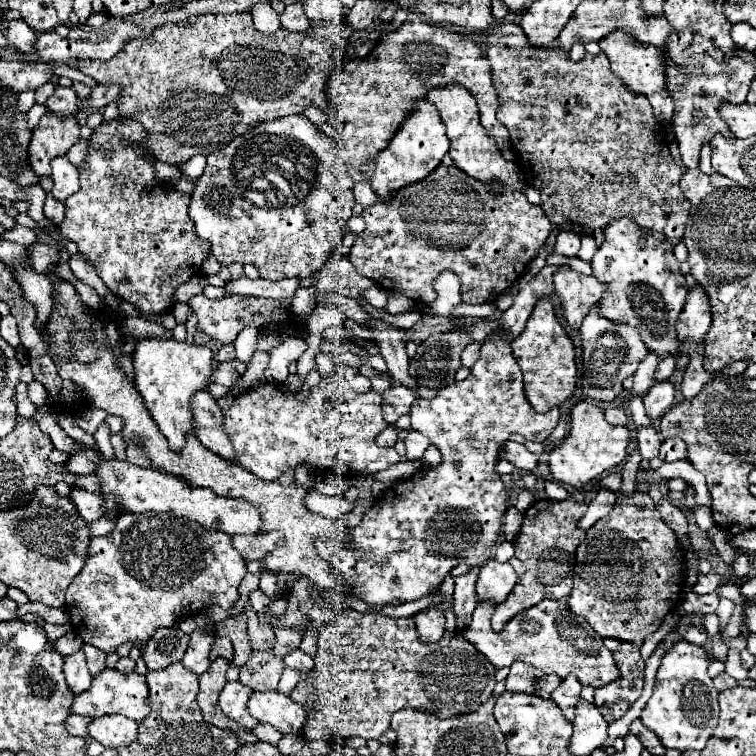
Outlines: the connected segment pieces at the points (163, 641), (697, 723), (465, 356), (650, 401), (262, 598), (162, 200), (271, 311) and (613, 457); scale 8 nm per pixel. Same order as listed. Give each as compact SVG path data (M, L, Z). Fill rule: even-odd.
M174 627L158 629L144 645L144 661L148 669L158 671L180 661L188 647L188 641L190 641L188 635L182 633L180 629Z
M686 639L676 641L670 651L662 657L654 693L642 711L642 723L652 729L666 749L678 751L700 751L706 747L714 727L718 723L718 691L708 675L710 653L706 647L688 643Z
M470 343L464 351L462 351L462 365L466 369L472 369L472 365L478 361L480 355L480 343Z
M662 381L662 383L656 383L654 387L650 387L648 393L642 397L646 415L648 415L650 419L662 417L662 415L672 407L674 391L676 391L674 385L668 383L668 381Z
M256 589L254 593L250 593L250 603L252 603L252 607L254 607L254 611L262 611L268 603L270 603L270 599L266 597L264 591L260 591L260 589Z
M116 119L114 123L102 123L88 147L86 169L80 171L80 191L66 199L66 217L58 225L58 231L64 239L74 241L78 245L78 253L90 261L98 277L104 285L136 305L142 311L150 313L166 313L174 307L172 295L178 285L186 283L192 275L196 275L202 267L202 261L210 255L210 243L204 243L194 231L194 223L188 217L190 197L178 191L170 191L170 187L154 177L154 159L138 159L130 147L122 143L122 139L130 139L134 143L142 143L146 147L146 131L134 119ZM102 143L112 145L112 157L102 153Z
M194 295L188 301L190 309L196 313L198 317L198 329L202 333L206 333L208 337L220 341L222 345L226 343L234 343L236 335L242 331L242 327L246 325L256 325L260 331L270 333L270 331L290 331L290 329L300 329L302 323L298 321L298 317L292 313L292 303L290 301L282 301L282 299L260 299L260 297L240 297L240 295L226 295L220 301L208 299L206 295Z
M576 403L570 409L570 431L560 445L548 455L548 467L558 483L570 485L572 489L584 489L602 473L618 467L628 457L630 431L626 427L612 427L604 419L604 411L592 403Z

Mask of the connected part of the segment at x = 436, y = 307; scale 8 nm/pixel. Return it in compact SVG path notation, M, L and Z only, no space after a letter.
M449 270L442 271L438 276L438 281L434 281L434 291L436 291L436 299L422 309L418 307L420 313L448 315L452 311L452 307L462 303L461 281L456 274Z

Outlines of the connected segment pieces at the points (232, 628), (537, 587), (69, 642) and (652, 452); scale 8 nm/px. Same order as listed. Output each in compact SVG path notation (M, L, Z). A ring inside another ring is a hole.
M240 613L236 617L228 617L216 625L218 637L228 637L234 645L232 665L236 665L236 667L242 667L252 653L246 629L248 629L248 617L244 613Z
M536 501L526 513L518 539L514 541L516 559L526 565L526 573L518 579L516 587L508 595L508 599L496 605L492 615L492 629L502 631L502 627L518 613L534 607L544 599L564 599L572 589L572 573L574 573L574 551L586 537L586 531L576 527L580 515L580 505L568 501Z
M70 633L70 635L66 635L66 637L60 637L56 643L54 643L54 647L58 649L58 653L60 655L70 655L70 653L74 653L74 651L80 651L80 647L82 647L82 639L76 635L76 633Z
M650 425L650 427L638 427L638 449L644 459L658 457L660 451L660 433Z

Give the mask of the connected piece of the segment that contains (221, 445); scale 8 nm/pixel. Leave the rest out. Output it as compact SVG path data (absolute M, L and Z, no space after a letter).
M196 393L192 397L192 411L196 421L196 437L200 443L212 453L238 465L234 447L228 435L222 431L222 409L218 407L216 399L206 393Z

